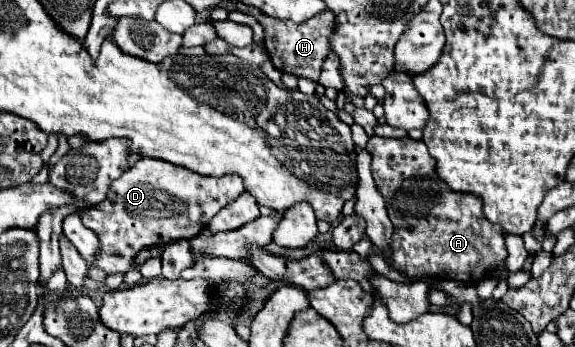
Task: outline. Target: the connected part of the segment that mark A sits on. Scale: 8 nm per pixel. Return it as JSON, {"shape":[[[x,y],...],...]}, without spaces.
{"shape":[[[372,136],[366,150],[372,154],[372,176],[394,224],[390,254],[394,270],[408,274],[408,278],[434,276],[474,282],[484,278],[490,266],[506,260],[504,230],[484,218],[482,198],[448,190],[448,184],[436,174],[436,160],[428,154],[424,142],[408,136]]]}

